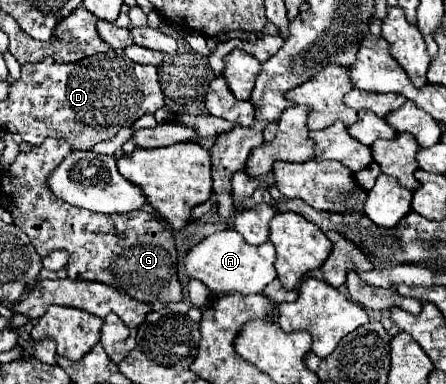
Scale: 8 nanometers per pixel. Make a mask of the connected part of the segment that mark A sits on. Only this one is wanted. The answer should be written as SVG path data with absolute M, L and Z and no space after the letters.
M230 228L214 232L200 244L196 244L186 256L186 270L190 278L202 280L212 294L240 292L246 296L262 292L276 278L274 260L276 260L274 244L266 242L262 246L252 246L234 228Z

